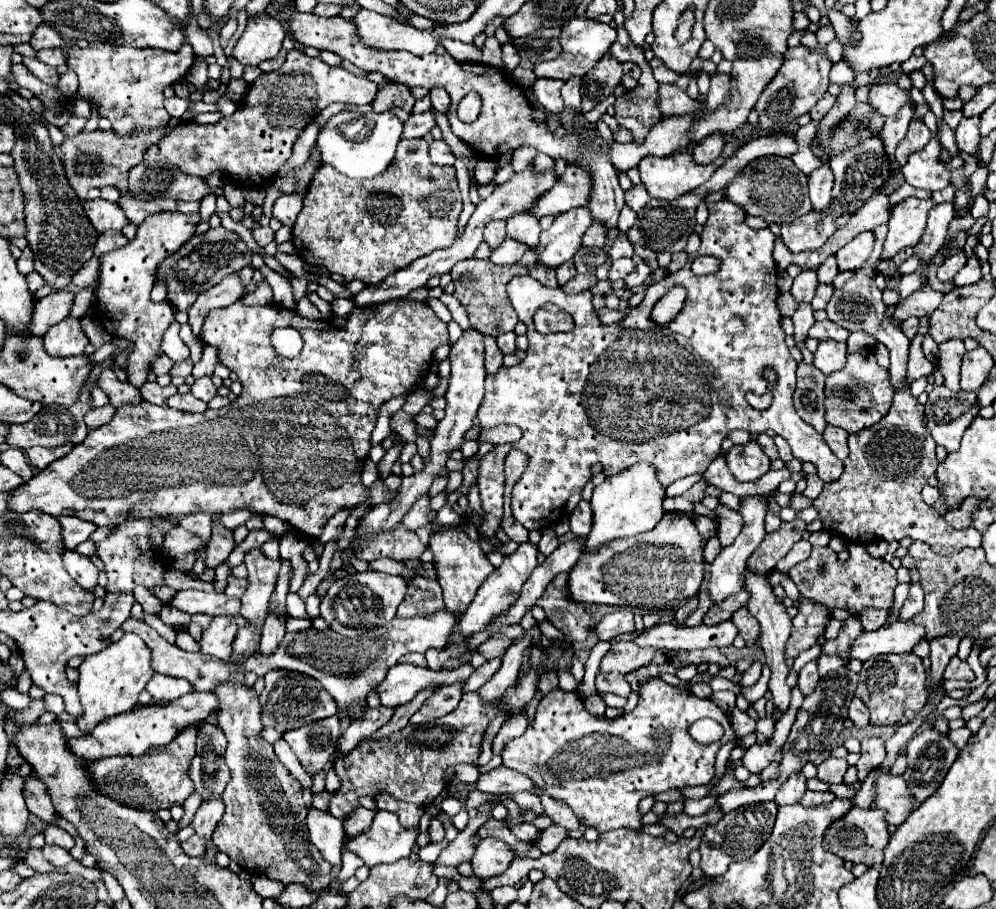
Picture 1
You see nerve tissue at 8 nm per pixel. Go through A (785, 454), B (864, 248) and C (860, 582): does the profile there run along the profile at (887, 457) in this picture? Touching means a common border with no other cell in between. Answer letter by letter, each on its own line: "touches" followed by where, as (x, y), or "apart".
A: apart
B: apart
C: touches (857, 543)

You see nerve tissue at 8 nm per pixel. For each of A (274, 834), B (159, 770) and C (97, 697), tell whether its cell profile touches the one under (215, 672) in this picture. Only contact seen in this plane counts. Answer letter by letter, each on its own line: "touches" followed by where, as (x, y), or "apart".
A: touches (225, 680)
B: apart
C: touches (144, 643)

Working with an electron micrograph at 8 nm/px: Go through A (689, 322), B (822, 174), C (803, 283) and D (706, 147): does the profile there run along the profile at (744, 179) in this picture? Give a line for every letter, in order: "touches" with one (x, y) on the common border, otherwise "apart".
A: touches (736, 205)
B: touches (808, 192)
C: apart
D: apart

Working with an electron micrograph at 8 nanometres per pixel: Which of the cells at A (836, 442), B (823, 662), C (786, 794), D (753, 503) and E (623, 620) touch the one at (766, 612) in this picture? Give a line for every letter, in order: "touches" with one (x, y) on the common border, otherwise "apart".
A: apart
B: apart
C: apart
D: touches (744, 578)
E: apart

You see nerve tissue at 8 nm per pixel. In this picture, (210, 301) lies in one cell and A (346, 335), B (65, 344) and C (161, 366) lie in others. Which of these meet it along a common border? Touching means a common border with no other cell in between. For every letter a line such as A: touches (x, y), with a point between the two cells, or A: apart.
A: touches (211, 311)
B: apart
C: apart

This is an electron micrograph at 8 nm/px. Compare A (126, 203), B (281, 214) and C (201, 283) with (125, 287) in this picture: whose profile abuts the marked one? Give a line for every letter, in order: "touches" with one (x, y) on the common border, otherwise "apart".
A: touches (155, 213)
B: apart
C: touches (170, 255)

